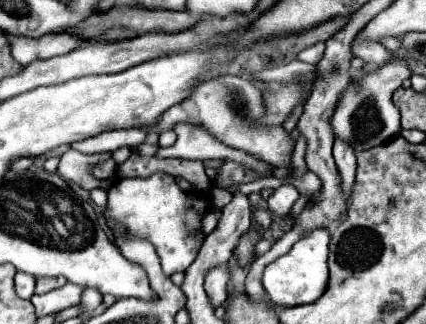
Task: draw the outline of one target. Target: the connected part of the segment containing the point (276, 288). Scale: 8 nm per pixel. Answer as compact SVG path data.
M316 229L310 235L302 237L298 243L292 245L292 249L266 265L262 285L270 297L270 301L276 307L296 307L296 305L306 305L314 303L324 291L328 283L328 241L330 235L326 229Z

